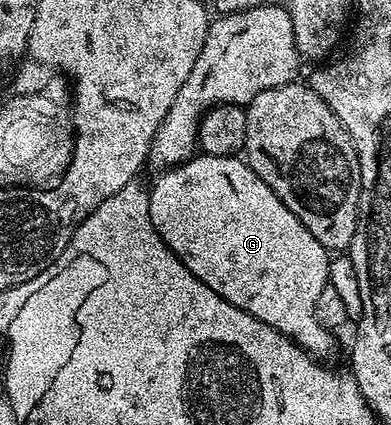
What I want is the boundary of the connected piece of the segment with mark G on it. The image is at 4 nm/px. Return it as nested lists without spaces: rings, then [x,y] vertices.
[[[197,153],[186,163],[162,170],[158,175],[161,176],[154,181],[153,187],[148,188],[151,225],[155,225],[159,237],[172,249],[175,257],[179,257],[179,261],[183,261],[183,265],[187,265],[187,269],[191,269],[191,273],[195,273],[195,277],[199,277],[199,281],[203,281],[203,285],[207,285],[207,289],[215,289],[215,293],[219,293],[219,297],[223,297],[223,301],[231,301],[231,305],[243,309],[243,313],[251,313],[251,317],[263,321],[263,325],[271,325],[271,329],[283,333],[318,360],[328,360],[328,355],[333,351],[335,335],[332,330],[321,325],[319,317],[316,316],[316,302],[319,301],[319,295],[323,292],[324,287],[329,285],[331,255],[323,245],[319,245],[319,241],[315,241],[315,237],[311,237],[311,233],[307,233],[303,221],[299,221],[299,217],[295,217],[295,213],[291,213],[291,209],[287,209],[287,205],[283,205],[283,201],[279,201],[277,194],[249,168],[249,164],[241,157]]]

